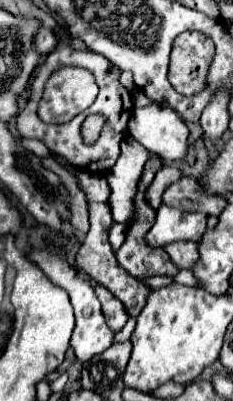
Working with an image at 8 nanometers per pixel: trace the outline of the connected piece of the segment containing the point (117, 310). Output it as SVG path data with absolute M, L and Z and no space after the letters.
M96 286L96 296L98 300L102 302L102 312L106 316L106 324L112 328L112 330L122 330L126 320L128 320L128 312L126 308L122 306L122 302L118 298L114 298L106 288L102 286Z

